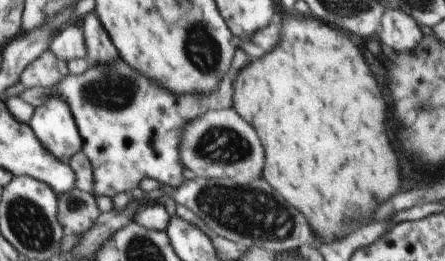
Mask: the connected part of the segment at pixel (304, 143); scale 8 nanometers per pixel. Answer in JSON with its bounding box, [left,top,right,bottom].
[233,16,400,244]

